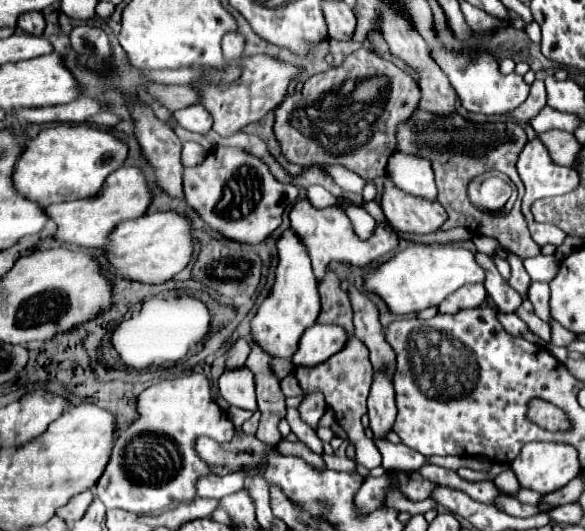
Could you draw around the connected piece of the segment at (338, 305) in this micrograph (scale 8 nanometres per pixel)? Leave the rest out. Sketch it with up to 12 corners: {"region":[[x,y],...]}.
{"region":[[335,273],[319,285],[317,323],[353,333],[353,309]]}

